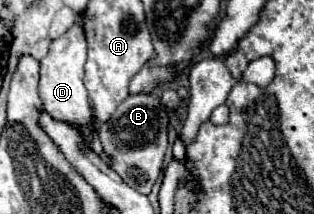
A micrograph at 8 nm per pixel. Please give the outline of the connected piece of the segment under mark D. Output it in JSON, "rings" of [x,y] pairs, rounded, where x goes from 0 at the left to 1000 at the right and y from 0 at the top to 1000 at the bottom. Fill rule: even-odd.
{"rings":[[[236,117],[197,173],[159,201],[153,257],[127,285],[127,463],[140,519],[166,556],[210,556],[210,575],[236,575],[236,593],[261,593],[261,668],[287,687],[299,621],[299,519],[268,407],[268,304],[274,304],[268,136]]]}

